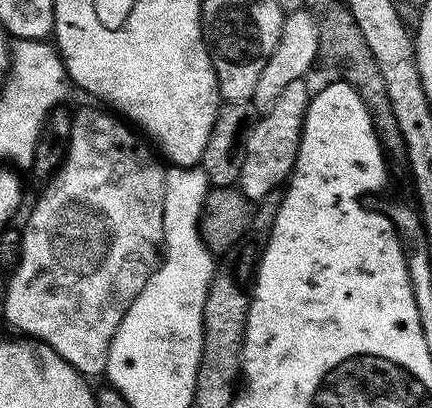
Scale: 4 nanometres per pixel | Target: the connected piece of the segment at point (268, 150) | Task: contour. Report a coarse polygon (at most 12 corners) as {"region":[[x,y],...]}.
{"region":[[289,82],[250,125],[237,187],[252,202],[295,168],[313,95]]}

